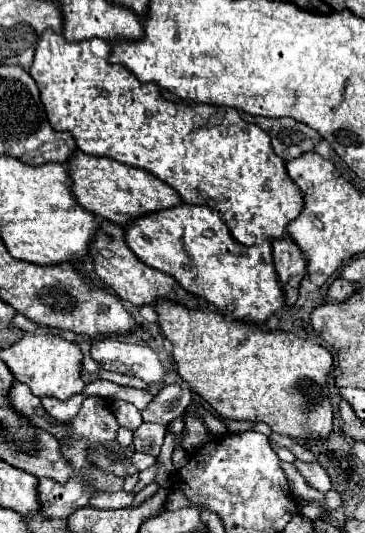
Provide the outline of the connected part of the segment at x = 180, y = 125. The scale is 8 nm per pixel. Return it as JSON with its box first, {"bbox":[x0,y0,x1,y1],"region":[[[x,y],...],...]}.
{"bbox":[29,30,305,246],"region":[[[47,30],[37,44],[35,60],[29,70],[41,92],[41,102],[53,130],[69,132],[81,152],[93,156],[107,156],[123,164],[141,168],[169,184],[183,202],[203,204],[217,212],[219,220],[227,224],[231,236],[243,246],[255,246],[263,240],[277,240],[285,236],[285,228],[295,220],[305,202],[299,186],[289,178],[285,162],[271,150],[271,140],[255,124],[247,124],[235,108],[211,104],[173,104],[159,94],[157,84],[139,82],[125,66],[109,62],[111,46],[107,40],[91,38],[83,42],[69,42]]]}

